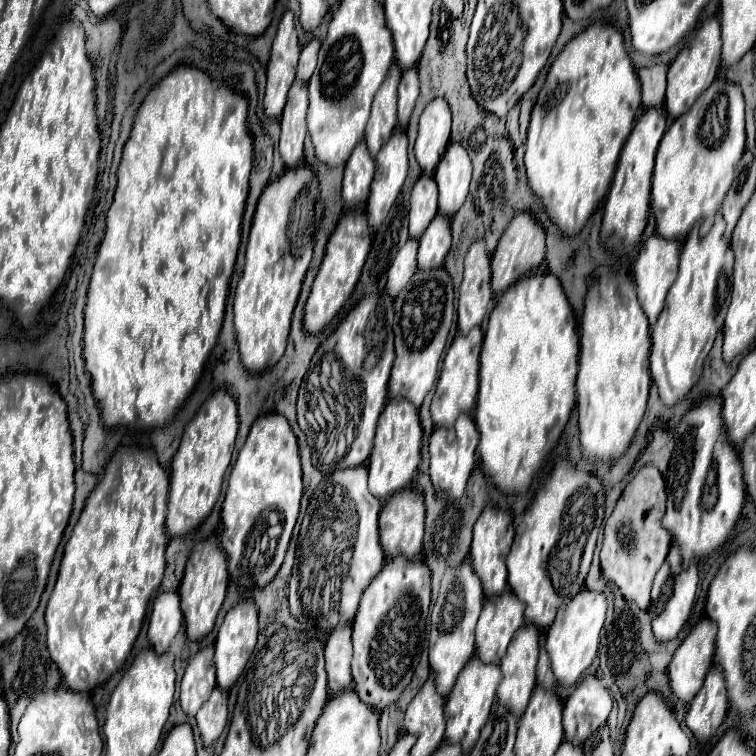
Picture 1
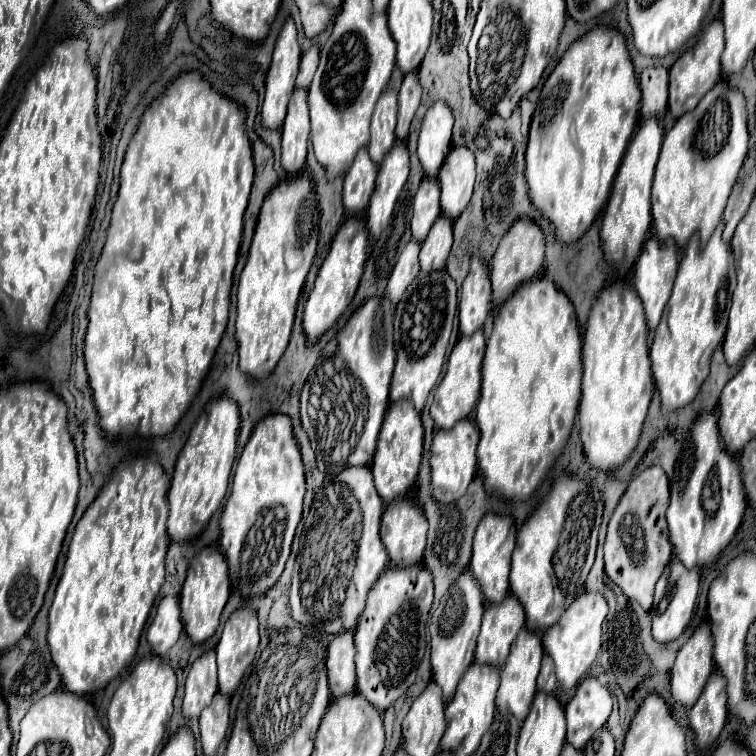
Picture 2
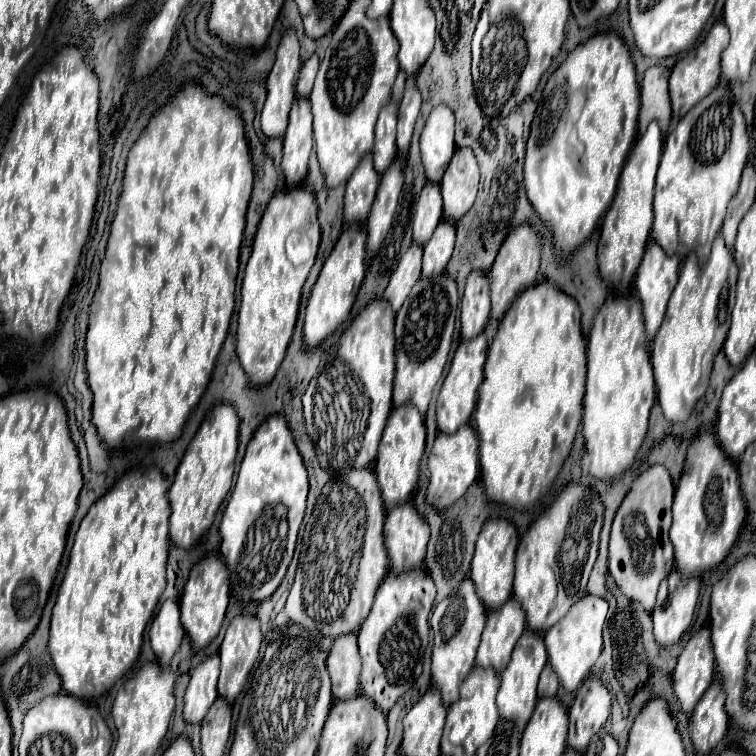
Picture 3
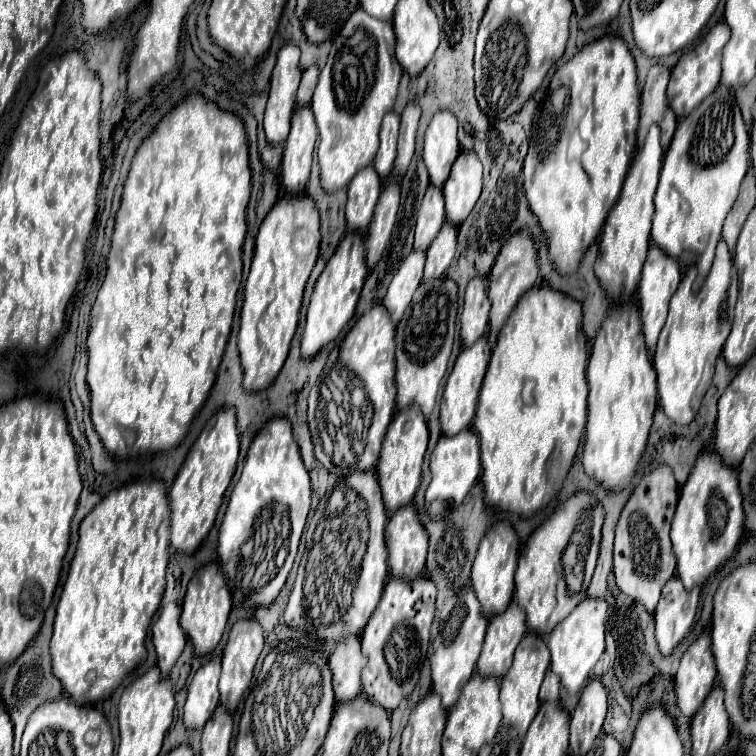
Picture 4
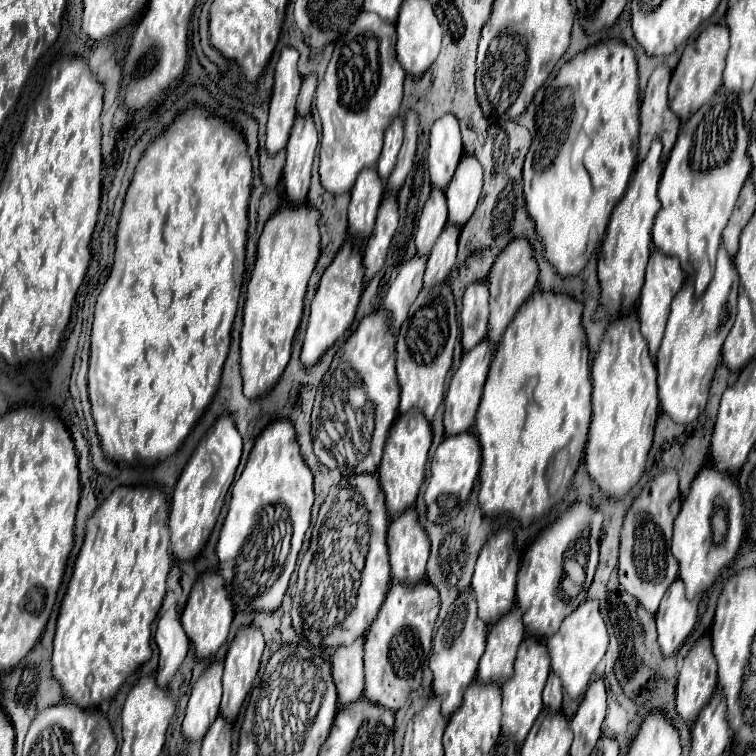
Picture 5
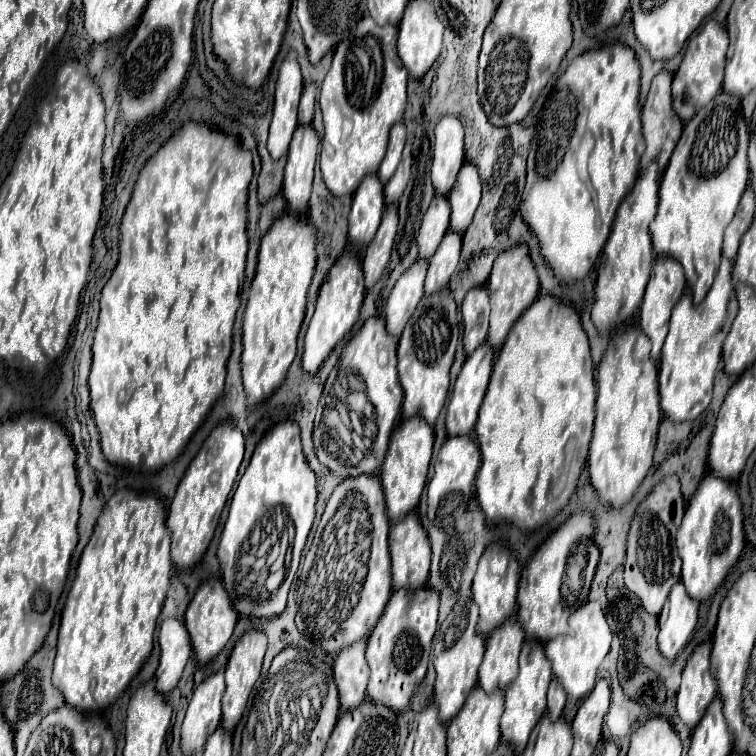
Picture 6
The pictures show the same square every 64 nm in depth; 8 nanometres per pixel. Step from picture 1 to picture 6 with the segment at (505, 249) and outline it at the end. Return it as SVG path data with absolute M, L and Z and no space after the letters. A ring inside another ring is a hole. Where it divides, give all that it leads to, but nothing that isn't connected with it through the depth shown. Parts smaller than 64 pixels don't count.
M526 244L508 248L504 254L496 258L492 274L488 278L488 292L490 292L492 312L490 312L490 332L488 332L486 344L492 348L500 348L508 336L508 330L516 322L516 318L534 302L538 294L538 274L536 274L534 262L530 260Z

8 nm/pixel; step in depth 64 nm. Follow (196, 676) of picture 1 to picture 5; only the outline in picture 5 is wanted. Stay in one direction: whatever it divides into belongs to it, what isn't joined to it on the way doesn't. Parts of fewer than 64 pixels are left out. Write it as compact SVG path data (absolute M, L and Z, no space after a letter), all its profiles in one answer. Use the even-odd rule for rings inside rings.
M212 662L192 686L192 694L186 706L182 732L186 740L202 740L212 720L218 716L222 696L222 664Z

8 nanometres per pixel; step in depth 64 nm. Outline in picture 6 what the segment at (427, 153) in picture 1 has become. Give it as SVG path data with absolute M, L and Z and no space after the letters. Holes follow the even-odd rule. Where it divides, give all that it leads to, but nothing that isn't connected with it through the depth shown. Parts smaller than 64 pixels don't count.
M444 116L434 128L434 138L430 176L436 192L446 196L464 164L464 128L456 116Z

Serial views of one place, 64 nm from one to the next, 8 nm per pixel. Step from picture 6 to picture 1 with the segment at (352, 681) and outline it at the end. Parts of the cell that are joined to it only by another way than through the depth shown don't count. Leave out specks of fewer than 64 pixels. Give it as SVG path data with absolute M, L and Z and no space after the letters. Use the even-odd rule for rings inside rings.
M336 626L326 640L324 658L328 672L328 688L332 694L348 688L352 684L350 660L352 660L352 642L350 626Z

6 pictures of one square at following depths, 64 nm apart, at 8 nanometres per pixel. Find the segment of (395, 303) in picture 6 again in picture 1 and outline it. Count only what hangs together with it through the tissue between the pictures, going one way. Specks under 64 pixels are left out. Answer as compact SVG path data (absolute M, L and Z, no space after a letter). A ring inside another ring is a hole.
M410 238L396 254L392 266L388 268L388 284L386 284L386 292L394 298L412 278L412 274L416 272L416 252L418 252L418 242L414 238Z

